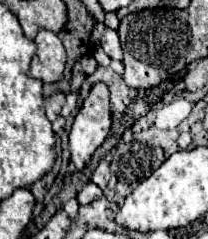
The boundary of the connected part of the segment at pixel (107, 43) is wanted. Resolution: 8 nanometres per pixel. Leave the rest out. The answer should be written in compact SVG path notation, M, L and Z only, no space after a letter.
M97 23L93 29L93 37L91 41L99 47L103 47L103 51L113 59L113 61L121 61L123 59L123 51L119 45L119 35L113 29L107 29L103 23Z

